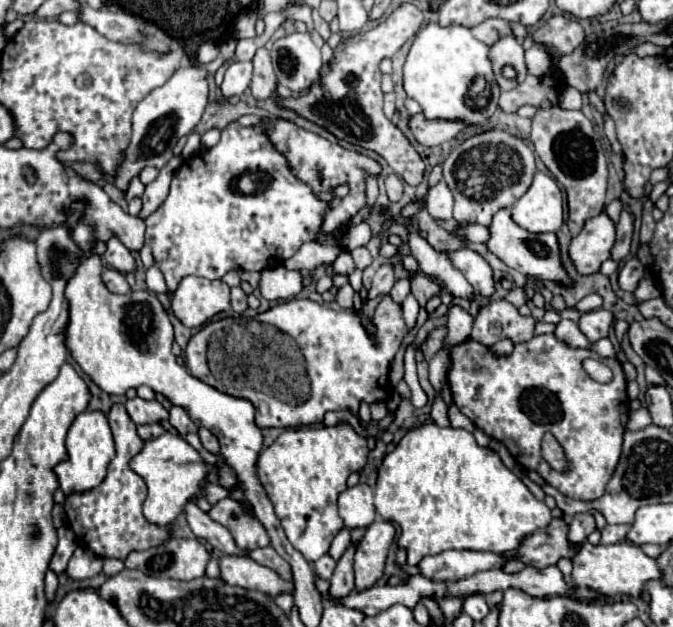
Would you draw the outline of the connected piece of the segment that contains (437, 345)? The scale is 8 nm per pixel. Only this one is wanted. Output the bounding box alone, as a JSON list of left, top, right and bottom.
[423,328,445,360]

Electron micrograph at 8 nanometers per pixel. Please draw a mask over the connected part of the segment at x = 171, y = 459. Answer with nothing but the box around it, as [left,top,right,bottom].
[129,432,209,528]

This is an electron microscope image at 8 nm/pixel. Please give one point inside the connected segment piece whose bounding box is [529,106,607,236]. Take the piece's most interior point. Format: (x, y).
(565, 140)

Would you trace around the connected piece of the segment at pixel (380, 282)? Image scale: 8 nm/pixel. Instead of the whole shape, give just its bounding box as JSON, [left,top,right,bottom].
[367,268,395,298]

